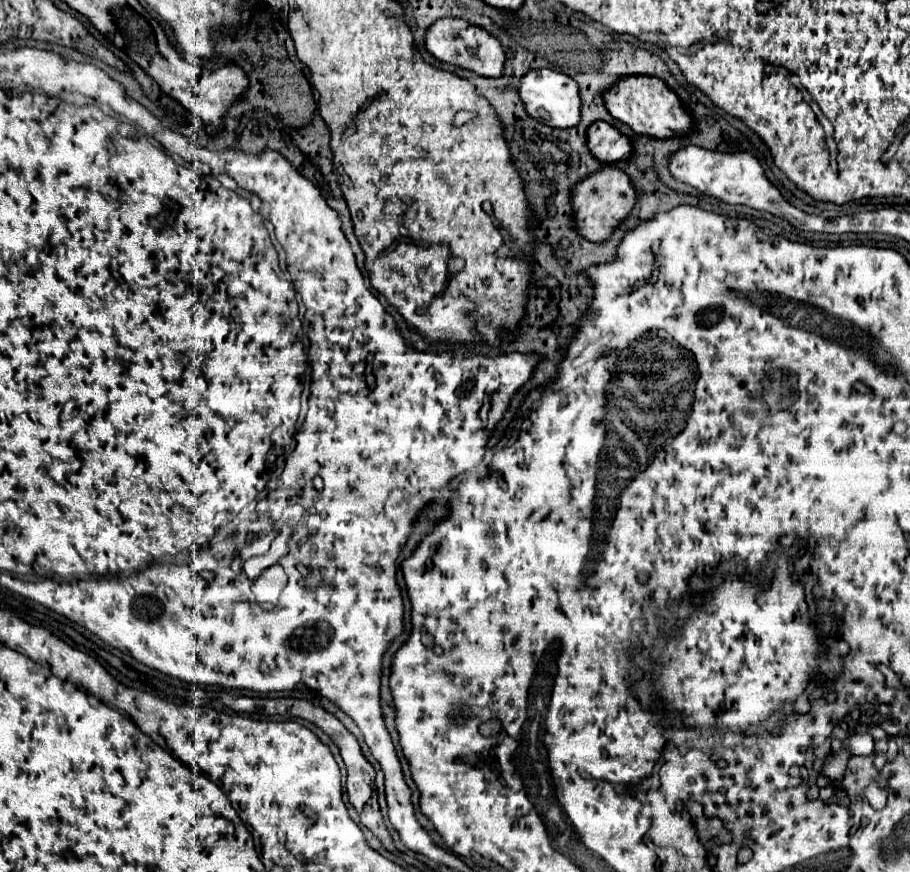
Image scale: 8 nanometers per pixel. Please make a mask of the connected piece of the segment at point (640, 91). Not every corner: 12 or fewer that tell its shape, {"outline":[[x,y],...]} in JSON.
{"outline":[[624,75],[608,113],[638,135],[688,135],[692,117],[658,77]]}

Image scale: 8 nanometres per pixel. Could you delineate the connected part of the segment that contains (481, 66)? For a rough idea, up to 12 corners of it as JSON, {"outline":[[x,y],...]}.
{"outline":[[438,19],[424,35],[436,59],[500,77],[500,41],[462,19]]}

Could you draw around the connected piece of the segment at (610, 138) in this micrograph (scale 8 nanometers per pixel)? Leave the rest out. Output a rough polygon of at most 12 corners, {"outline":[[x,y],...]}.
{"outline":[[606,121],[588,127],[588,149],[600,163],[628,159],[632,145]]}

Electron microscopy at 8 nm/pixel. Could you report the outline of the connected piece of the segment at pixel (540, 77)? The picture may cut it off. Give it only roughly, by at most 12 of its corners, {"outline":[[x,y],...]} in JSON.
{"outline":[[530,69],[518,95],[530,117],[550,127],[580,121],[574,79]]}

